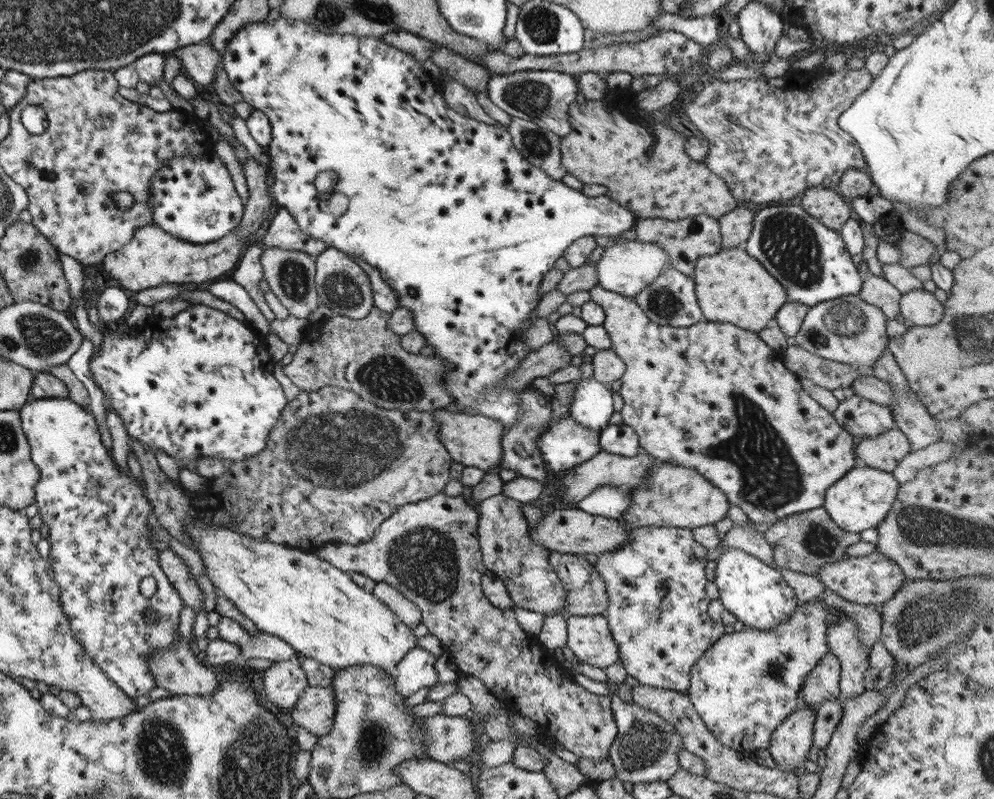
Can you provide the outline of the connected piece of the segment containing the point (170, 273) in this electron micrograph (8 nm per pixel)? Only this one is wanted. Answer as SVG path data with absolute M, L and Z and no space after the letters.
M248 159L246 164L241 166L246 176L249 196L243 219L237 228L218 240L206 244L194 244L152 224L138 227L134 229L130 242L104 257L102 260L104 270L119 282L121 288L136 292L165 284L205 284L230 272L238 264L245 242L260 228L260 224L272 210L273 197L269 195L267 189L267 168L256 159Z

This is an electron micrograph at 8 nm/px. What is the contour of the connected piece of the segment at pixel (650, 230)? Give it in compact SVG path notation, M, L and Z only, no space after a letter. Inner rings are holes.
M708 215L688 217L679 221L665 218L640 219L634 228L639 241L659 244L669 254L670 267L691 277L700 256L713 255L722 250L719 219Z

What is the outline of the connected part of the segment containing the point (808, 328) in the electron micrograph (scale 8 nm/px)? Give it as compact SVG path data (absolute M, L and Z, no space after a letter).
M859 295L841 296L809 307L801 329L796 333L796 344L826 360L873 368L887 349L887 321L884 313Z

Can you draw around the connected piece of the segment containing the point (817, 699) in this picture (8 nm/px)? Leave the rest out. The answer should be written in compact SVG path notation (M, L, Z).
M831 652L826 653L804 679L800 690L800 701L817 712L821 704L829 698L842 696L839 687L841 670L838 657Z

